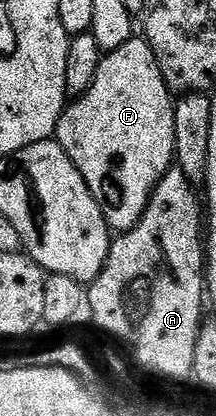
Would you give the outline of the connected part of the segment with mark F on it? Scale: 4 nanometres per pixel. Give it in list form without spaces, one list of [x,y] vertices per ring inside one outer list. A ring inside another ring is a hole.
[[[135,36],[123,48],[108,51],[95,72],[95,80],[85,94],[80,95],[61,112],[55,139],[82,173],[91,196],[98,201],[110,231],[124,232],[135,228],[151,200],[153,190],[174,165],[175,105],[174,95],[159,72],[157,57],[144,37]]]

